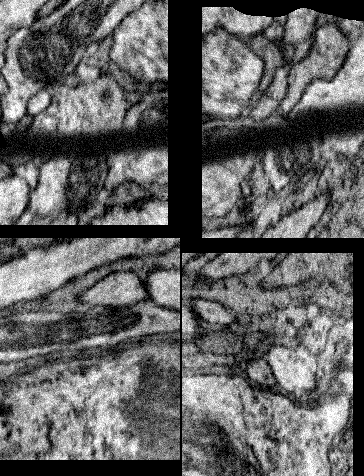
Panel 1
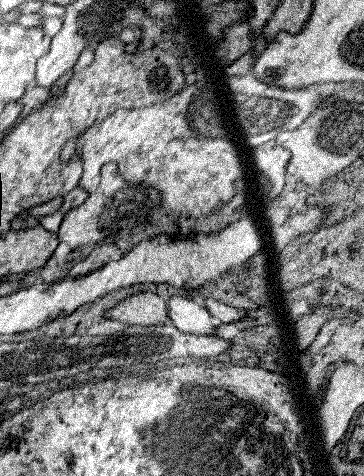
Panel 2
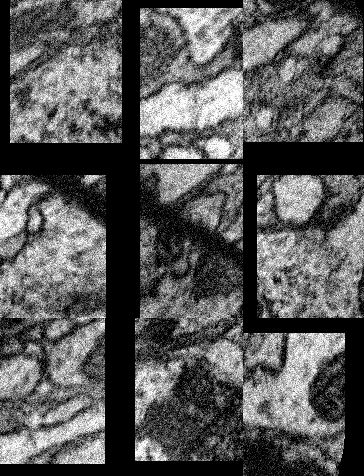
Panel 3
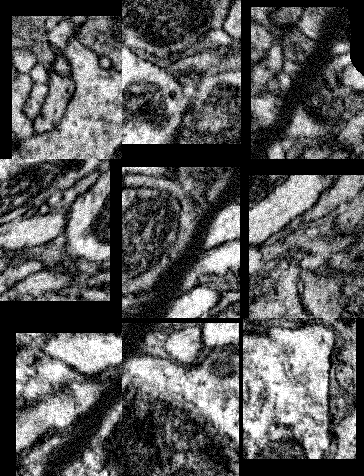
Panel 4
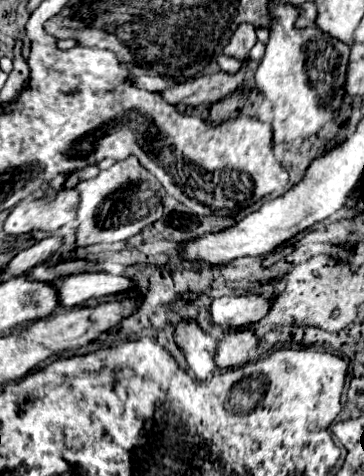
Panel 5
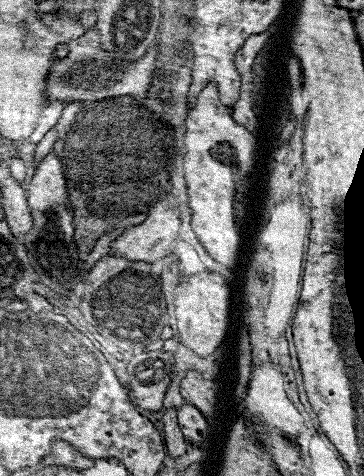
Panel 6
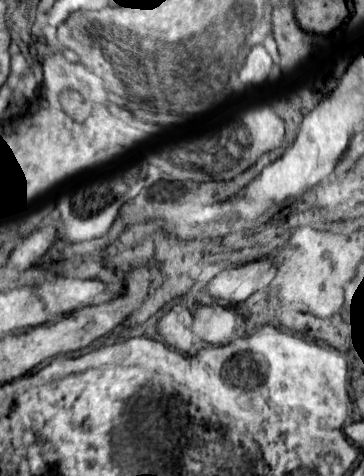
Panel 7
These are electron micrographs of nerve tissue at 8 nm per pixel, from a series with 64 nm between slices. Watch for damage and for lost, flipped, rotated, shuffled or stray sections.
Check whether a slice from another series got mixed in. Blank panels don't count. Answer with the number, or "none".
6

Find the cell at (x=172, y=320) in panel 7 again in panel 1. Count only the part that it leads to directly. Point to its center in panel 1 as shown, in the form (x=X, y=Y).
(x=260, y=372)

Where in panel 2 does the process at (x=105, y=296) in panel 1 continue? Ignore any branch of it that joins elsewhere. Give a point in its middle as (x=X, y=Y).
(x=149, y=309)

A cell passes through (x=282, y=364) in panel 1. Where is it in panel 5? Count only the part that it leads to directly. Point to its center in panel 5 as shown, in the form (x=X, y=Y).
(x=237, y=348)

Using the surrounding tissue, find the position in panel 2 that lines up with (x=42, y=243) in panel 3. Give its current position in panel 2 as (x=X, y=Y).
(x=88, y=76)

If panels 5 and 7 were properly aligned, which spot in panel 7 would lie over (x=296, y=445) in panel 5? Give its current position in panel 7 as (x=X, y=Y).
(x=309, y=437)

